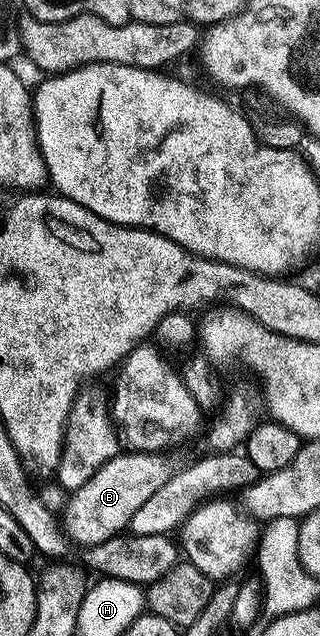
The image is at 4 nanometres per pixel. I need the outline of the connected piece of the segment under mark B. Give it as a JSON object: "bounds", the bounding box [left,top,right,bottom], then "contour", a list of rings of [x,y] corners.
{"bounds":[61,451,177,547],"contour":[[[123,451],[118,457],[101,467],[85,483],[85,487],[74,490],[67,498],[67,506],[61,514],[61,524],[68,537],[76,546],[86,547],[96,545],[110,537],[118,537],[130,526],[133,514],[142,507],[169,479],[175,476],[177,466],[167,458],[166,452],[141,453],[138,451]]]}

